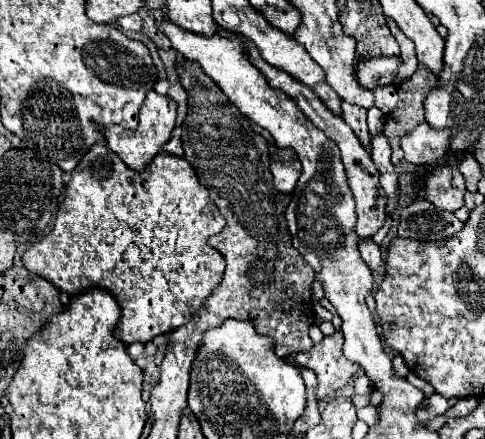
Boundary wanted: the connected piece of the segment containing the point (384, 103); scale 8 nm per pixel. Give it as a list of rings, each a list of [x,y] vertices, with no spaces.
[[[393,84],[377,88],[373,94],[375,94],[375,106],[383,114],[389,114],[395,108],[395,104],[397,104],[397,88]]]

